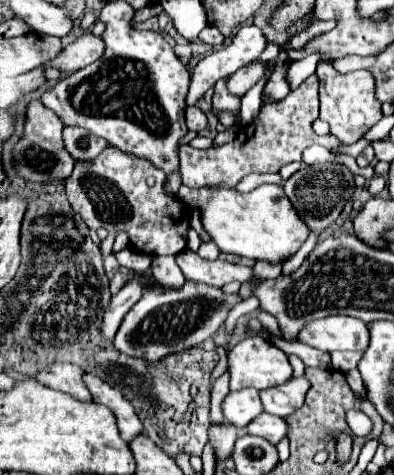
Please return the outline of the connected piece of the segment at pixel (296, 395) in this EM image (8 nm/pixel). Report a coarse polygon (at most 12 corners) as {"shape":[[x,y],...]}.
{"shape":[[295,377],[261,391],[271,415],[289,417],[301,409],[311,383]]}

